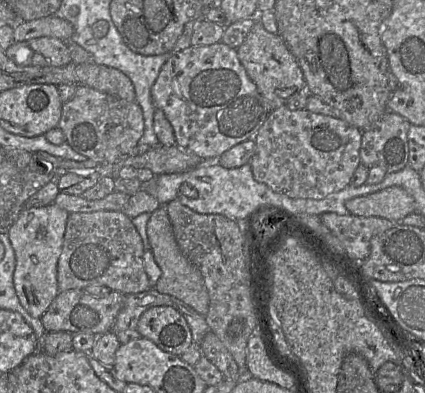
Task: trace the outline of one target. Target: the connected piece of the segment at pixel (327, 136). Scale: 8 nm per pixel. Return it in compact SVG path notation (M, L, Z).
M285 105L273 109L254 139L256 148L250 160L254 178L273 191L290 198L323 199L349 185L361 164L362 131L339 117L313 113L307 109L290 110Z

